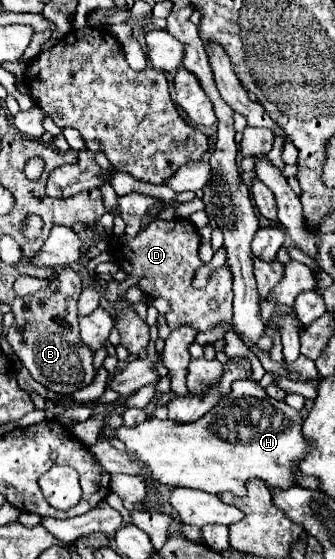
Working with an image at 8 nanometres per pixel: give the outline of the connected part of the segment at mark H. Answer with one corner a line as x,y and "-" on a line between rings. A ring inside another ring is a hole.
238,380
216,408
192,424
152,416
134,428
126,428
124,424
120,428
104,428
88,450
108,474
142,476
146,470
148,480
154,484
244,496
248,478
262,478
268,486
278,488
294,484
292,464
306,456
308,444
302,436
302,416
298,410
286,402
272,400
258,382
-
110,438
120,440
124,450
116,450

